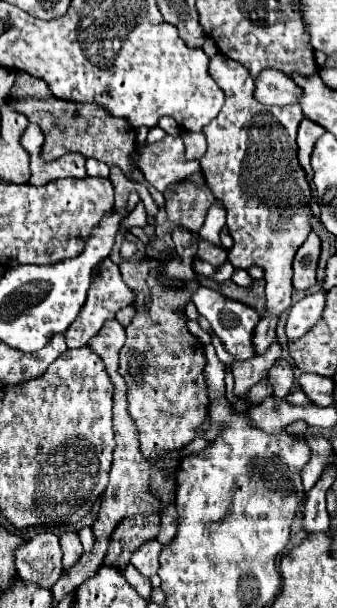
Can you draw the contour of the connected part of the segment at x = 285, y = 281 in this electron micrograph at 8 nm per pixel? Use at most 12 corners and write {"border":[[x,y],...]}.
{"border":[[215,55],[225,105],[203,129],[205,185],[227,211],[229,263],[265,273],[257,355],[291,307],[313,193],[297,103],[267,107]]}

